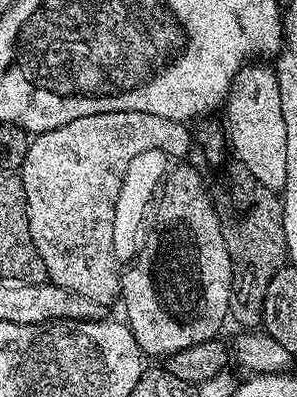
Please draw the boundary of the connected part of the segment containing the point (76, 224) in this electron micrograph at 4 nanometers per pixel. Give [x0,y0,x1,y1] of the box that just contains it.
[18,110,194,304]

